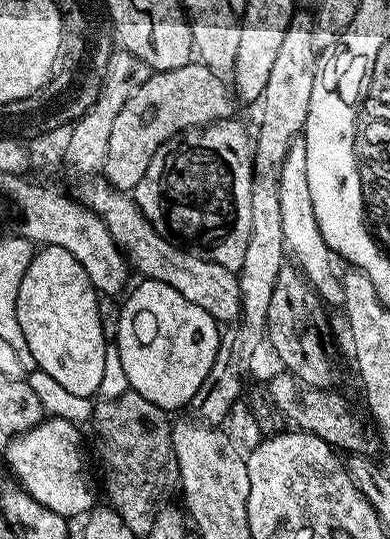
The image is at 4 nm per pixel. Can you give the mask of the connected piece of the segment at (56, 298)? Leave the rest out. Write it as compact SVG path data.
M39 247L32 255L30 268L26 268L26 276L22 276L22 284L18 284L18 328L22 328L22 336L26 336L26 348L30 348L30 356L34 356L37 367L46 372L46 376L54 376L54 380L58 380L62 388L74 392L74 396L92 398L102 382L109 343L103 338L98 302L98 291L90 284L86 268L82 268L66 248Z

